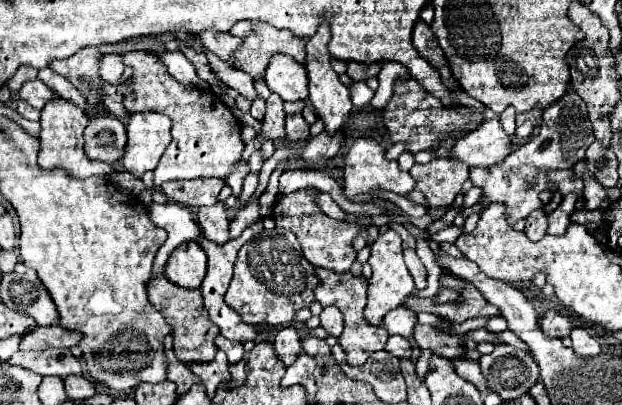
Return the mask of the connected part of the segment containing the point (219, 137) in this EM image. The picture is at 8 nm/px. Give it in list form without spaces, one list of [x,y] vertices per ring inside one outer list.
[[[132,51],[122,55],[122,63],[134,69],[128,79],[130,89],[124,95],[124,109],[128,115],[136,111],[154,111],[170,117],[172,121],[172,143],[166,147],[156,171],[154,185],[160,187],[164,181],[176,179],[198,179],[216,177],[226,181],[238,159],[242,159],[244,141],[240,139],[240,121],[232,111],[214,95],[188,85],[180,85],[164,67],[156,53]]]

